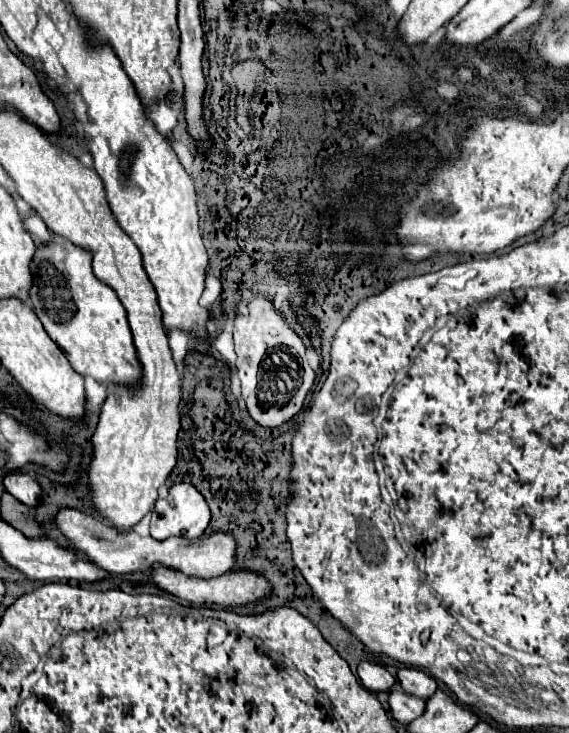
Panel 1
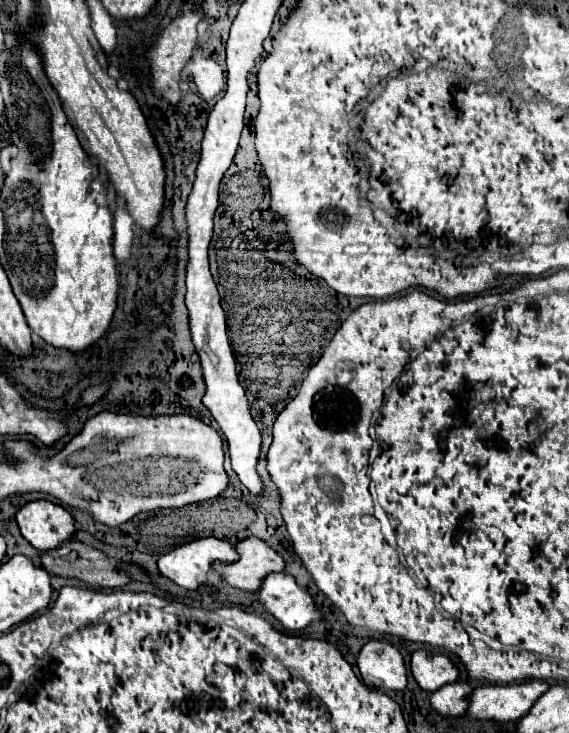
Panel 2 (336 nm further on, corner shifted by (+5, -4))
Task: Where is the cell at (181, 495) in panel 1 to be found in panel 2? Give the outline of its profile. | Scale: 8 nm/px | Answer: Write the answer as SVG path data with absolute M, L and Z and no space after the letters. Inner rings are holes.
M204 537L162 555L158 567L160 573L176 585L188 591L198 591L208 585L208 573L214 571L214 563L234 563L236 559L238 555L232 543Z

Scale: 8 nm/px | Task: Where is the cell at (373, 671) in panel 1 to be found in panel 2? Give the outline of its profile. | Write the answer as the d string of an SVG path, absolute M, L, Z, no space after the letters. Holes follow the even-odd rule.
M368 641L360 649L358 667L364 683L374 683L378 691L400 691L408 683L400 651L386 641Z

